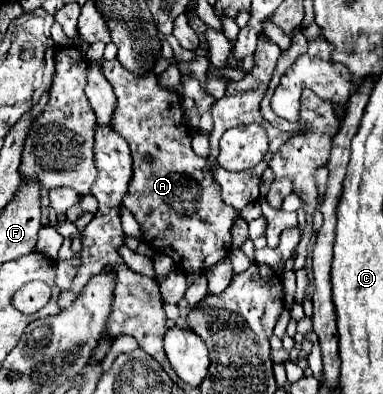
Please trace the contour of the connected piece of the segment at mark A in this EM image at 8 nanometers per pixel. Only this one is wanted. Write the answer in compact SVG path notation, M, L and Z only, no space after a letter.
M118 59L102 61L102 71L110 81L118 99L116 111L114 111L114 129L128 141L132 149L132 159L134 159L132 169L142 171L142 175L138 175L138 179L132 181L132 191L128 189L128 193L122 199L122 205L140 223L142 243L148 243L150 247L154 247L154 251L168 255L176 263L178 271L184 271L184 273L208 271L212 265L228 257L230 241L232 241L230 229L238 217L238 211L222 201L220 187L212 179L208 159L196 155L190 145L192 135L182 111L182 95L160 87L158 77L150 71L148 73L128 71Z

